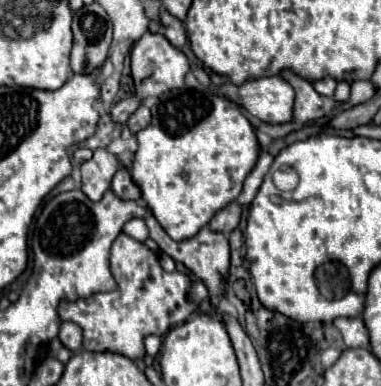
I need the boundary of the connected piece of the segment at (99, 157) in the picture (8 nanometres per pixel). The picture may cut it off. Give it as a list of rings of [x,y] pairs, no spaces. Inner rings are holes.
[[[95,149],[93,157],[81,165],[81,191],[91,199],[99,201],[111,187],[111,179],[119,169],[119,161],[107,149]]]

